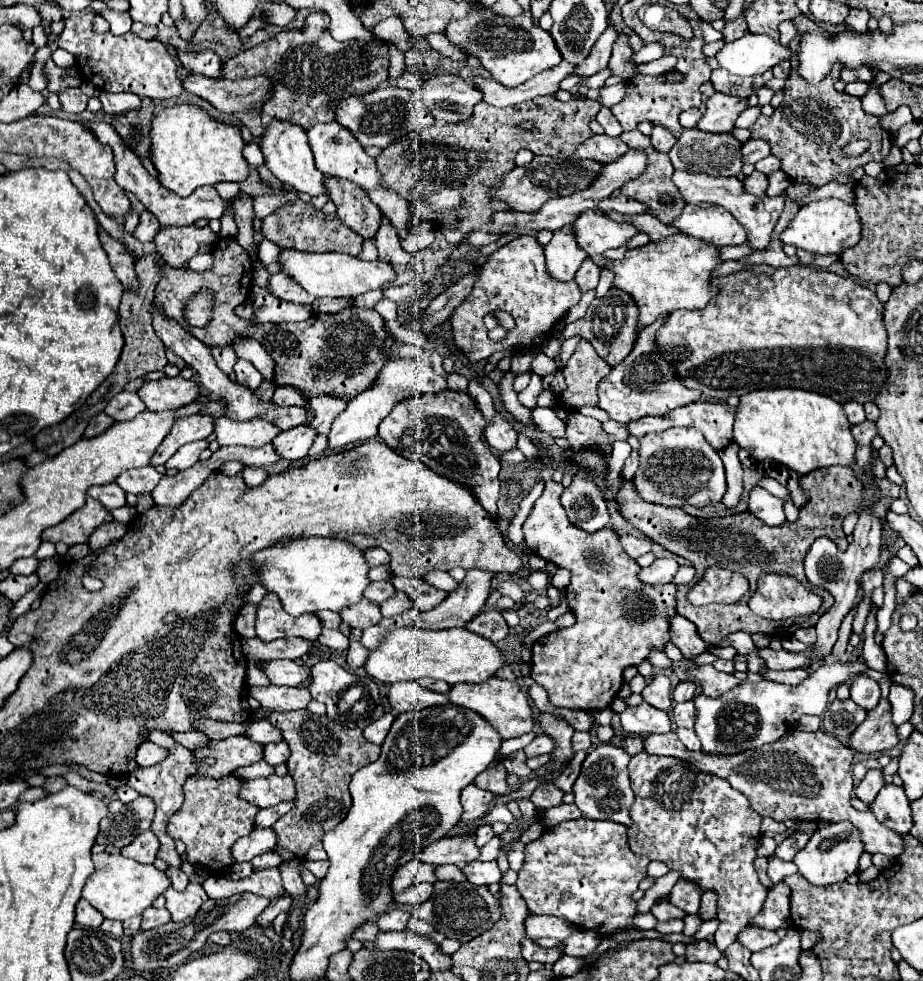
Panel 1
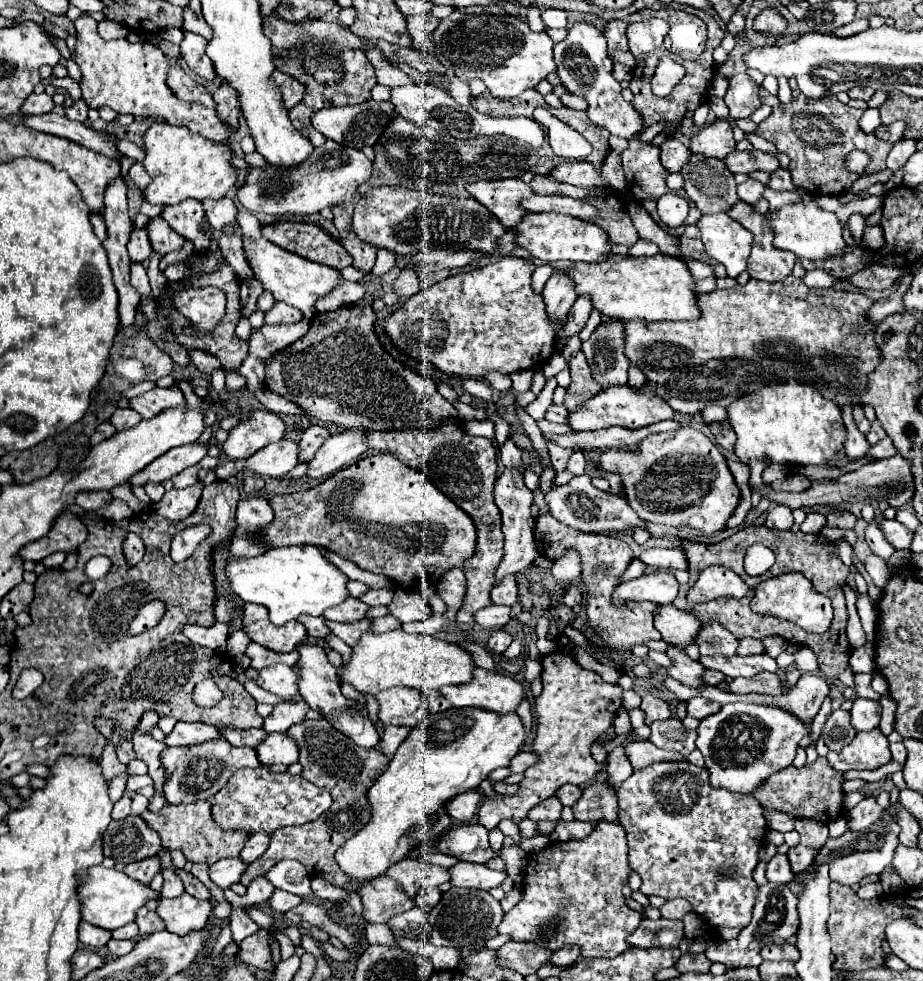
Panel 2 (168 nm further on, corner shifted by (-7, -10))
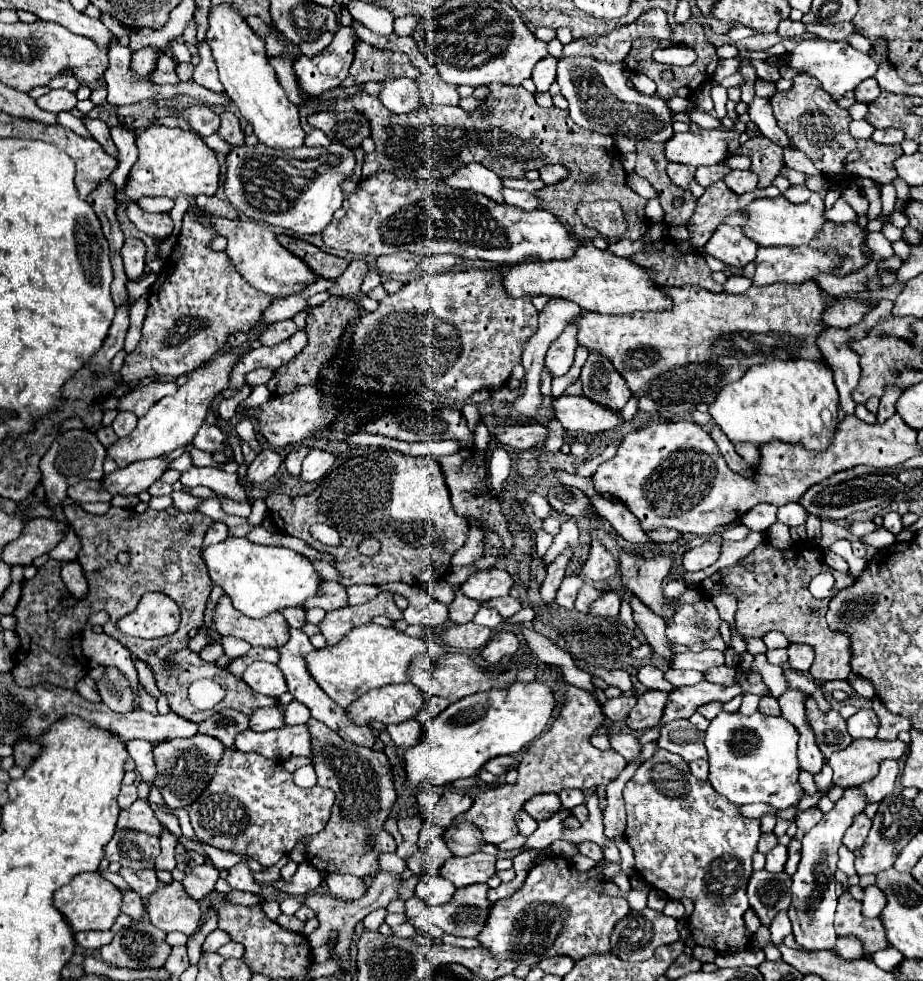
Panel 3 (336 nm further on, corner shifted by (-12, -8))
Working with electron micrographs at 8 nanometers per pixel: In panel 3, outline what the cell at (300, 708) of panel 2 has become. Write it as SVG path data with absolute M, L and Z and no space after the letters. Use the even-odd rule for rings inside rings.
M279 706L255 710L255 714L251 716L251 730L255 730L255 732L277 730L281 726L285 726L285 714Z

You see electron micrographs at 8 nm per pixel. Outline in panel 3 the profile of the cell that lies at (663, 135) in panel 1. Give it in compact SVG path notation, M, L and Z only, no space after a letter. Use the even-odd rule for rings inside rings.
M669 162L669 164L667 164L667 174L669 174L669 178L671 178L677 186L687 188L689 180L691 180L693 174L695 174L695 168L693 168L693 166L679 164L679 162Z

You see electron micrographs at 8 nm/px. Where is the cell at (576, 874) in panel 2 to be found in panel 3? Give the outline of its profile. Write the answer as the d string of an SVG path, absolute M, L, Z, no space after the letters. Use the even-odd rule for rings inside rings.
M547 856L533 866L521 890L511 898L493 904L487 926L477 940L497 956L497 960L515 960L519 964L539 964L543 958L563 954L573 960L585 958L595 952L609 952L609 936L613 926L631 908L625 898L609 896L603 892L603 868L609 860L597 862L591 870L579 872L561 856Z

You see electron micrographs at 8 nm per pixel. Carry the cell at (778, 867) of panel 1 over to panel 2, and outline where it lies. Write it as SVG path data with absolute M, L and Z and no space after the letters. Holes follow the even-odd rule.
M776 854L766 866L766 878L774 884L788 884L788 882L792 882L792 876L794 876L794 872L790 868L786 854Z

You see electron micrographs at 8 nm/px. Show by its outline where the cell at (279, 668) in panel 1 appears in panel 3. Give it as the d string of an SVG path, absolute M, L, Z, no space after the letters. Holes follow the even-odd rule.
M253 662L241 676L255 692L265 696L281 696L287 692L285 678L281 670L277 670L277 664L271 662Z

